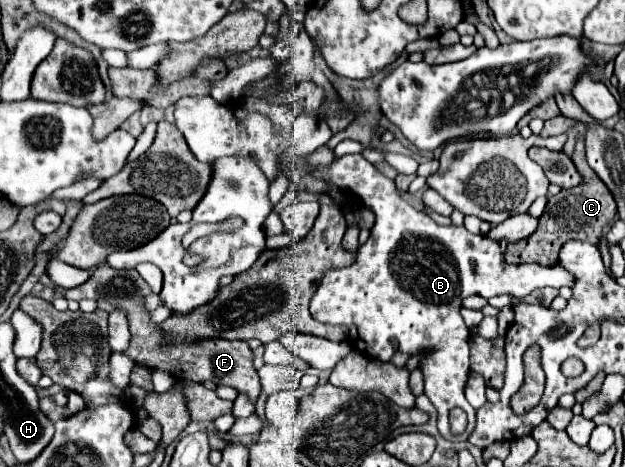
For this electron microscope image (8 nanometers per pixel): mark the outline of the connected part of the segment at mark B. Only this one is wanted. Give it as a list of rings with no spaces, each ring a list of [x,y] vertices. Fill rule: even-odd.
[[[342,155],[326,167],[297,165],[295,163],[290,181],[298,185],[299,176],[306,174],[324,179],[328,183],[334,183],[340,189],[348,189],[348,191],[356,193],[362,199],[362,203],[368,209],[372,209],[376,215],[376,223],[370,231],[370,239],[358,247],[356,263],[349,267],[342,267],[342,269],[328,269],[322,275],[320,283],[318,283],[318,291],[314,293],[314,297],[310,301],[310,313],[320,323],[350,327],[352,337],[354,337],[354,339],[350,339],[352,347],[356,347],[361,353],[366,353],[368,357],[378,359],[382,363],[388,363],[396,349],[402,353],[420,353],[422,349],[432,347],[434,353],[426,361],[422,361],[422,373],[424,373],[424,383],[426,383],[424,393],[428,395],[428,399],[434,403],[434,407],[438,411],[440,435],[448,441],[466,441],[470,435],[470,429],[474,429],[474,409],[470,407],[470,403],[464,397],[464,387],[466,387],[466,381],[470,375],[470,363],[468,363],[470,331],[464,325],[462,315],[460,315],[462,299],[470,297],[470,295],[482,295],[488,299],[494,295],[510,295],[510,297],[522,299],[540,287],[556,287],[556,289],[572,287],[576,283],[576,277],[560,265],[544,267],[538,263],[522,263],[522,265],[506,263],[502,257],[500,245],[496,241],[492,241],[484,235],[474,235],[474,233],[466,231],[464,227],[454,227],[454,225],[442,227],[442,225],[434,223],[430,217],[418,213],[408,203],[404,203],[396,193],[394,181],[384,177],[362,155]],[[470,261],[476,261],[476,265],[478,265],[476,271],[472,271]],[[392,339],[398,341],[398,347],[392,345]],[[454,407],[464,409],[468,415],[468,423],[470,423],[470,429],[464,429],[464,433],[460,433],[460,435],[454,435],[448,425],[448,413]]]

